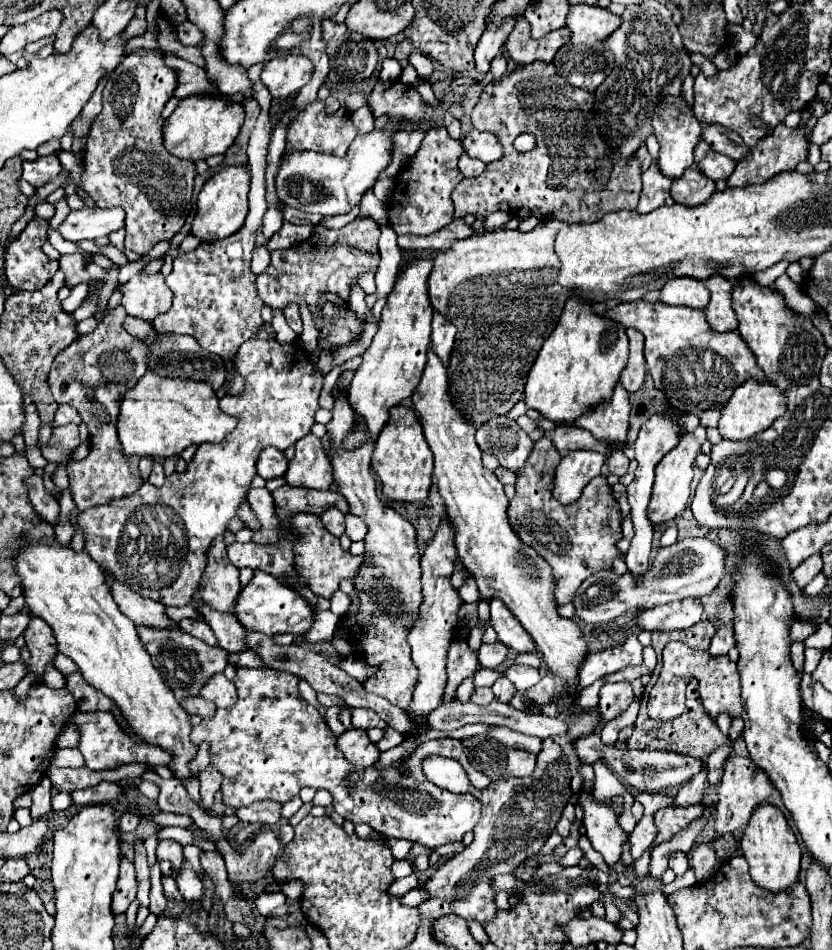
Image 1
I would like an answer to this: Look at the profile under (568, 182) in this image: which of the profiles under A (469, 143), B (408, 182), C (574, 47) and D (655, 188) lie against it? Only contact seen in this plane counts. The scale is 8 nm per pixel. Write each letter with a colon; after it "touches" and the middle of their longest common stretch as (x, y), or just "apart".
A: touches (497, 141)
B: touches (451, 197)
C: touches (568, 81)
D: touches (641, 191)

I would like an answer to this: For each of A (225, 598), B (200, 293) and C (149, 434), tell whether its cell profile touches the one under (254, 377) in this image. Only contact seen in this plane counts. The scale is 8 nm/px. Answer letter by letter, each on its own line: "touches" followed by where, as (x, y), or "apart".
A: touches (207, 564)
B: touches (248, 341)
C: touches (229, 432)

